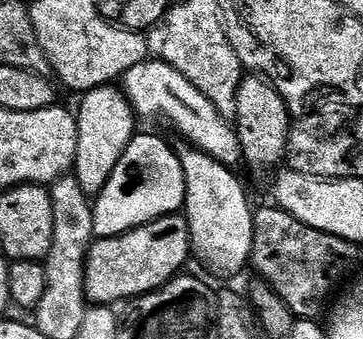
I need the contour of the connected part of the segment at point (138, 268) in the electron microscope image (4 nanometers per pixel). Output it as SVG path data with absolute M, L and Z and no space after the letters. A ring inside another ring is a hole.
M172 213L155 219L146 225L140 225L117 237L98 237L90 245L85 256L85 300L94 306L116 306L116 301L136 299L145 293L162 289L166 283L182 272L185 260L190 260L191 242L189 240L189 221L183 215Z

